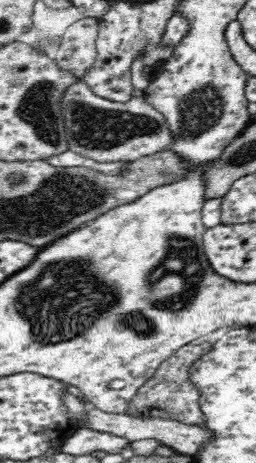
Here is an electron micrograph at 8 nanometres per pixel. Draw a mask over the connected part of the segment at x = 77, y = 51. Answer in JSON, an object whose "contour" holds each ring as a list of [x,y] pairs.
{"contour":[[[82,18],[70,25],[62,35],[61,43],[53,60],[65,71],[72,71],[78,79],[83,80],[89,67],[93,67],[98,52],[96,39],[98,35],[97,18]]]}

